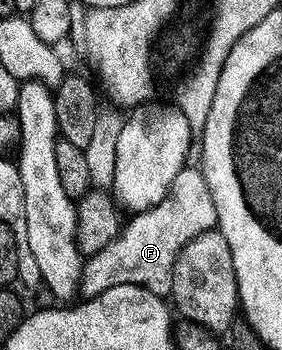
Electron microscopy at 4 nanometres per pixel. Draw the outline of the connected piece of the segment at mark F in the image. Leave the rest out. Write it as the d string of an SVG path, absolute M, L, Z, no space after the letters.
M185 166L174 178L168 193L154 207L135 213L120 233L102 250L87 257L78 281L81 297L89 298L119 284L143 284L154 293L164 294L172 283L174 262L182 250L198 234L217 227L214 198L199 167Z

